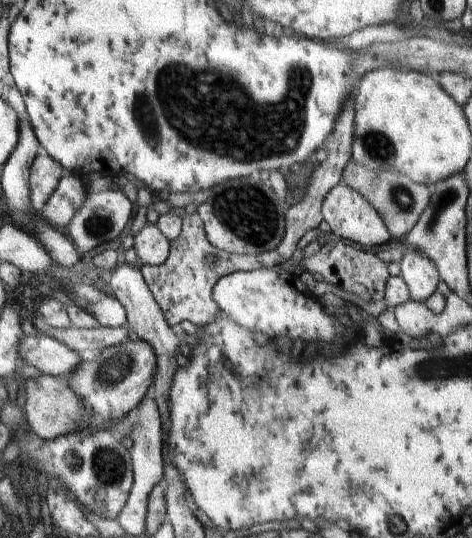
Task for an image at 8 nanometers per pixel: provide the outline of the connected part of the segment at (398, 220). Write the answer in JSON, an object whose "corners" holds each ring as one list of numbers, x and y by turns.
{"corners":[[353,159,345,166,342,181,360,193,375,208,395,242,404,239,415,227,431,197,431,192,425,184,415,183,403,174,367,169,356,164]]}

